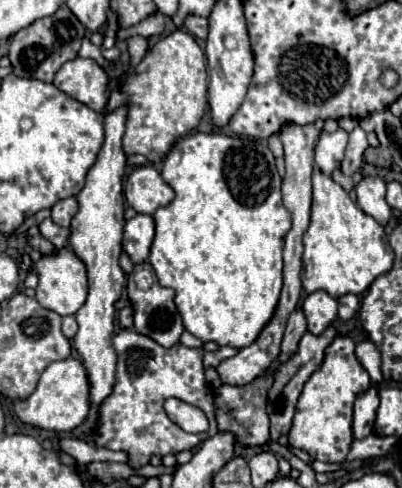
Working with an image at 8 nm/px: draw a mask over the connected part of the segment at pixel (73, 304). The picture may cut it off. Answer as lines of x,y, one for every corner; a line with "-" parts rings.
62,248
52,256
42,256
36,262
36,272
38,272
38,288
36,288
36,300
40,306
60,314
60,316
70,316
76,314
76,310
84,304
86,294
88,294
88,284
86,284
86,268
80,262
80,258
70,250

